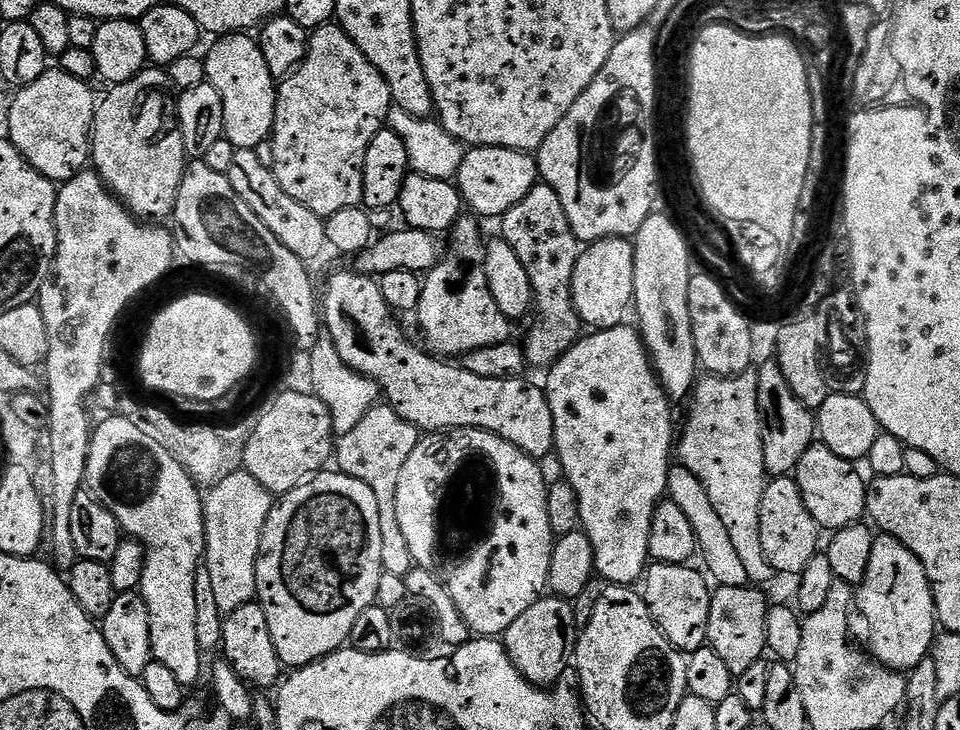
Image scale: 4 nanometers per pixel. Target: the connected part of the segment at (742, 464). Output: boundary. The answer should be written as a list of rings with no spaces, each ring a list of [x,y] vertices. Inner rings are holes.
[[[749,370],[741,376],[710,376],[697,379],[690,397],[692,409],[688,412],[688,421],[684,429],[678,432],[678,464],[690,470],[702,484],[715,513],[722,518],[731,545],[738,554],[746,571],[749,583],[763,586],[775,574],[773,568],[762,554],[762,534],[760,533],[760,507],[766,483],[763,464],[762,422],[759,420],[758,382],[755,371]]]

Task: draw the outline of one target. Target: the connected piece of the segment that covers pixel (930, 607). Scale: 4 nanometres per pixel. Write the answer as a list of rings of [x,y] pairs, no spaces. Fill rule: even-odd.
[[[880,534],[873,539],[870,566],[866,566],[864,581],[858,585],[854,604],[858,612],[864,615],[865,622],[868,623],[868,644],[872,647],[870,656],[875,663],[908,674],[911,673],[911,668],[916,668],[923,660],[929,659],[938,635],[932,587],[926,578],[926,570],[922,566],[922,562],[918,562],[918,558],[914,558],[914,554],[910,554],[910,550],[906,550],[906,546],[902,546],[902,542],[898,542],[898,538]]]

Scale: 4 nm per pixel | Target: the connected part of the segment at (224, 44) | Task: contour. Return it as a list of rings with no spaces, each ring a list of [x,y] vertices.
[[[224,34],[208,56],[203,57],[204,74],[207,83],[222,94],[222,114],[224,115],[224,139],[233,144],[235,149],[259,149],[260,143],[272,135],[278,82],[266,66],[259,43],[251,40],[248,34]]]

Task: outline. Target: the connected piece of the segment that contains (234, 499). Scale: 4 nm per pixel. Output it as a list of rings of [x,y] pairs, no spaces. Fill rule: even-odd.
[[[243,471],[230,474],[230,478],[222,478],[222,482],[207,489],[204,500],[204,550],[206,566],[210,570],[211,588],[214,590],[214,602],[218,604],[221,614],[233,612],[238,610],[238,606],[246,606],[256,600],[256,563],[269,507],[268,491],[257,480],[246,478]]]

